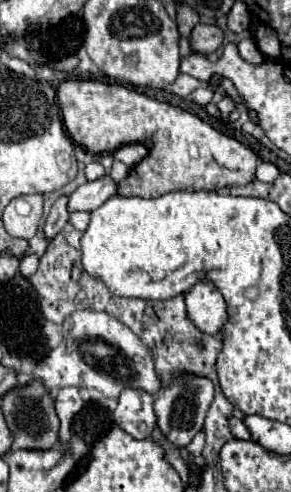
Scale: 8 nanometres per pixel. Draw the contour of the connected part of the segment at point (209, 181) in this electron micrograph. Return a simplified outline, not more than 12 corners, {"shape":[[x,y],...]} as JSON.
{"shape":[[65,80],[71,140],[149,142],[121,196],[245,186],[257,156],[187,110]]}

